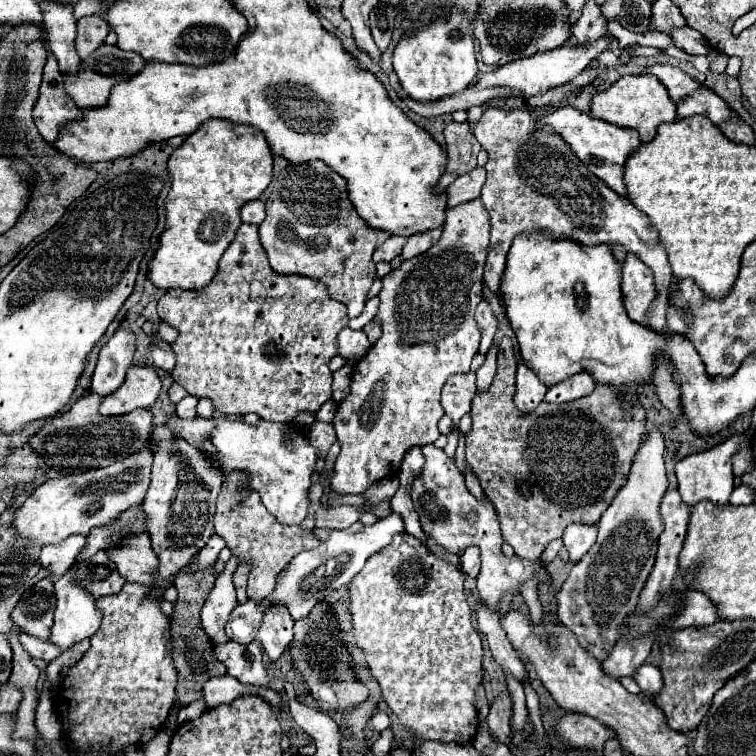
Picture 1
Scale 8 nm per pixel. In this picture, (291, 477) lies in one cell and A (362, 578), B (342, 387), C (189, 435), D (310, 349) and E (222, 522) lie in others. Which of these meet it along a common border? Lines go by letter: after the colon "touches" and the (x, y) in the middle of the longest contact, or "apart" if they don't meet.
A: apart
B: apart
C: touches (206, 438)
D: touches (275, 421)
E: touches (269, 511)

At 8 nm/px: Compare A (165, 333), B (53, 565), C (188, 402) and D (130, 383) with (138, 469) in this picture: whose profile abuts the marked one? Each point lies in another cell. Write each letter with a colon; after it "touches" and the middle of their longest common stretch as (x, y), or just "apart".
A: apart
B: touches (65, 538)
C: apart
D: apart

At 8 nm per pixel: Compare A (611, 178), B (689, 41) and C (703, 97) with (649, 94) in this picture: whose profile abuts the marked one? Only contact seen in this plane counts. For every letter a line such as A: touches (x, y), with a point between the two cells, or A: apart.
A: touches (617, 125)
B: apart
C: touches (675, 111)

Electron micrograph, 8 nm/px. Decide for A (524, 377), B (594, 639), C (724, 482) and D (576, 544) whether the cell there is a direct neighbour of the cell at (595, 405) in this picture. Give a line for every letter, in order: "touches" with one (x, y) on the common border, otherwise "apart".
A: touches (515, 393)
B: touches (625, 481)
C: apart
D: touches (576, 522)

